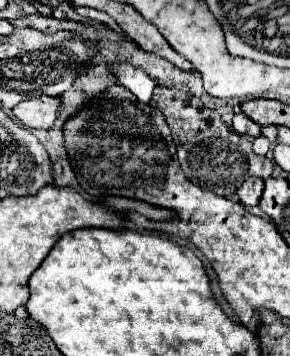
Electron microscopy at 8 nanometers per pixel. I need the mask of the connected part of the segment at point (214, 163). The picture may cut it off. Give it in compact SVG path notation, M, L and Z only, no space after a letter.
M155 87L151 103L165 115L173 143L177 145L181 169L189 181L197 183L197 187L213 191L219 197L229 197L249 177L259 177L263 181L271 177L273 163L267 157L259 157L251 151L253 137L233 133L221 115L215 109L205 107L201 99L177 89Z

